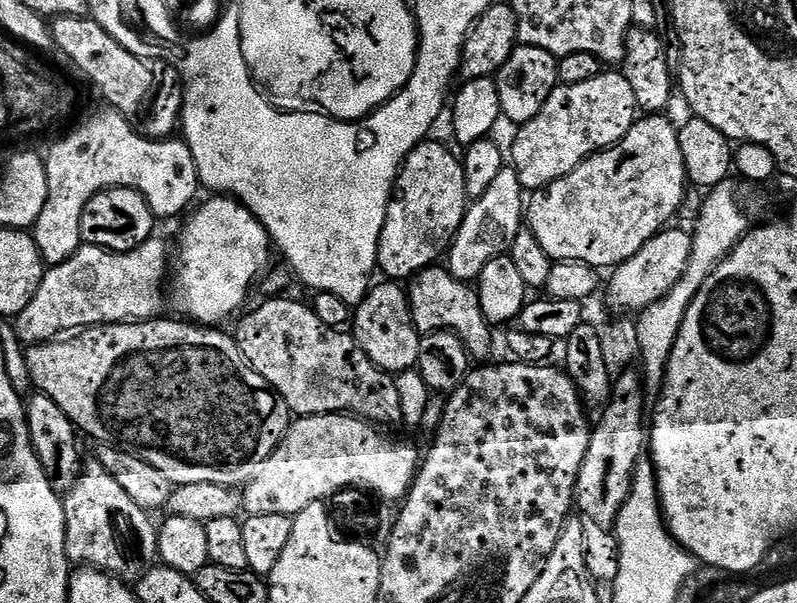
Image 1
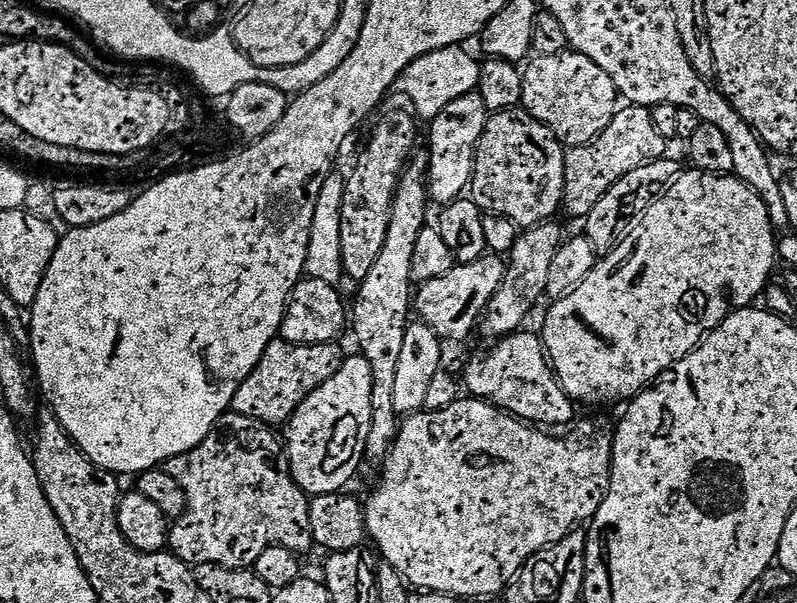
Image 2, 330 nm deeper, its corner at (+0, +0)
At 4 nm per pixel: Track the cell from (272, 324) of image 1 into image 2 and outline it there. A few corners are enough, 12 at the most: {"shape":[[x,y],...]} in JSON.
{"shape":[[272,340],[234,412],[283,425],[342,363],[336,342]]}

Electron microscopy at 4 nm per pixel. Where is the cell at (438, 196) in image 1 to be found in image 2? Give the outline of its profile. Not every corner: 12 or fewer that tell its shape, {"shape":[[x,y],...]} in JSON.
{"shape":[[479,91],[431,121],[426,189],[465,195],[489,110]]}

